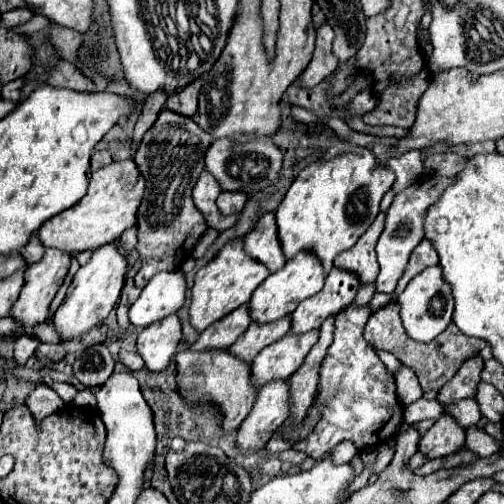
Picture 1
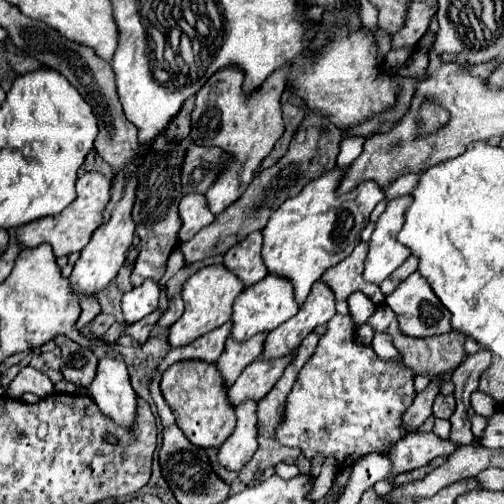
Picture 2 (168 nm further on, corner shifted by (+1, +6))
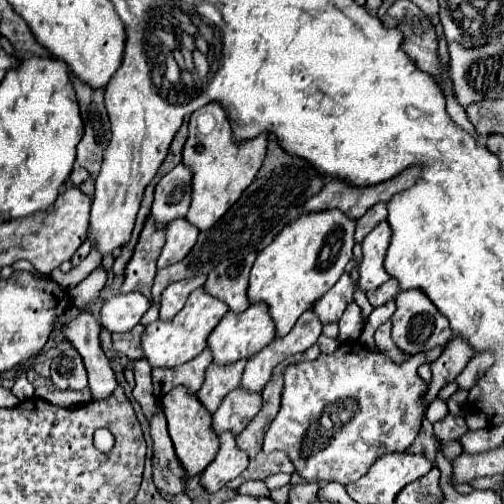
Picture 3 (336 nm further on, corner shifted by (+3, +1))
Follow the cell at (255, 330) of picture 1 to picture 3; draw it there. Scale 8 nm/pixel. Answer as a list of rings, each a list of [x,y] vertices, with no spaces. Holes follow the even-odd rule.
[[[237,361],[231,365],[223,365],[223,367],[219,367],[219,365],[207,367],[205,383],[197,391],[197,399],[205,405],[205,409],[215,413],[217,407],[221,405],[223,397],[239,387],[243,367],[245,367],[245,361]]]

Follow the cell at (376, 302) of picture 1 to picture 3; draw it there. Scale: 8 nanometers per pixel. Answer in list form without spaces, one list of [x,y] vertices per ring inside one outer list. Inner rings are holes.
[[[349,303],[339,321],[339,341],[357,341],[363,331],[363,317],[355,303]]]

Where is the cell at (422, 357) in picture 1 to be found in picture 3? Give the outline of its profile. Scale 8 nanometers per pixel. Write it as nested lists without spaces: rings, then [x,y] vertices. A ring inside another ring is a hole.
[[[385,321],[385,323],[375,331],[375,343],[377,343],[377,347],[379,347],[385,355],[389,355],[393,361],[403,363],[405,359],[409,359],[409,355],[405,355],[401,349],[397,349],[397,345],[395,345],[393,339],[391,339],[391,321]]]

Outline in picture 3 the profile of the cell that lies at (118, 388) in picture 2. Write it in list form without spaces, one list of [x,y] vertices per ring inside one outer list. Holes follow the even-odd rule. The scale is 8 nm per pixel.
[[[81,311],[77,317],[71,317],[61,325],[61,335],[83,359],[83,365],[89,373],[89,389],[93,399],[107,399],[117,387],[117,381],[109,359],[99,345],[99,331],[99,321],[91,315],[91,311]]]

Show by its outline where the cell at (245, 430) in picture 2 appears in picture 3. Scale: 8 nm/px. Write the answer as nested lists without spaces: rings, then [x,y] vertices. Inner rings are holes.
[[[221,433],[219,441],[221,441],[221,447],[219,447],[215,459],[201,473],[201,485],[205,487],[207,493],[219,491],[227,481],[239,477],[249,465],[247,453],[237,449],[237,445],[235,445],[235,435]]]

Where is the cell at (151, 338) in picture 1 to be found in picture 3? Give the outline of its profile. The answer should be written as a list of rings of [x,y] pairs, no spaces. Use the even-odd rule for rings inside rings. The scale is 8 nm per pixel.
[[[195,275],[195,277],[181,279],[173,285],[169,285],[161,297],[161,319],[171,321],[179,313],[179,309],[185,305],[187,297],[195,289],[199,289],[203,283],[205,283],[205,275]]]

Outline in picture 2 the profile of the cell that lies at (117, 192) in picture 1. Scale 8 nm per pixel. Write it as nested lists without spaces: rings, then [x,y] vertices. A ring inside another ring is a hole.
[[[85,172],[77,180],[77,198],[57,216],[45,216],[35,222],[29,222],[21,228],[17,228],[17,238],[23,246],[39,246],[43,242],[53,246],[55,256],[69,256],[71,252],[79,252],[85,248],[91,240],[91,234],[99,224],[103,224],[105,208],[111,200],[111,178],[101,174],[101,172]]]

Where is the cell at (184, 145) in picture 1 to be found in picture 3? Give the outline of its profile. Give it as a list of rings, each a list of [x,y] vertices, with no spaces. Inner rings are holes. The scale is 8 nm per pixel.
[[[151,217],[147,219],[139,241],[135,245],[133,257],[125,267],[125,277],[123,277],[123,285],[121,285],[121,293],[131,293],[131,291],[139,291],[143,293],[147,299],[151,299],[151,285],[157,273],[157,257],[163,249],[165,243],[165,229],[155,229]]]

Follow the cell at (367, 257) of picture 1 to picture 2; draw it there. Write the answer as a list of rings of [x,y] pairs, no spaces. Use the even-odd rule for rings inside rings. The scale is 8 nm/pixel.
[[[359,242],[355,246],[355,250],[351,252],[351,256],[347,256],[339,264],[335,264],[335,268],[329,268],[321,276],[323,282],[327,282],[327,286],[331,286],[337,300],[347,300],[353,292],[361,290],[377,306],[385,304],[385,296],[383,296],[381,288],[377,284],[363,280],[363,262],[367,256],[367,248],[369,248],[369,242]]]

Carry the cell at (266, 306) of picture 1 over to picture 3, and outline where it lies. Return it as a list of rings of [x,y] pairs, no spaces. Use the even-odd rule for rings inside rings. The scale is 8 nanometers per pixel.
[[[251,305],[247,311],[235,315],[235,313],[227,313],[219,325],[213,329],[213,333],[207,339],[207,347],[213,353],[213,363],[215,365],[231,365],[235,361],[241,359],[249,359],[255,353],[259,353],[265,345],[269,345],[275,337],[275,327],[273,327],[273,319],[267,313],[265,305]]]

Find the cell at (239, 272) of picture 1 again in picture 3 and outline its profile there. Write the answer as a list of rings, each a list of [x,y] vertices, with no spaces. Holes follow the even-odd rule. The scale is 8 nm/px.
[[[201,289],[193,291],[185,303],[185,307],[171,319],[171,321],[161,321],[157,319],[155,323],[147,325],[143,335],[141,335],[141,349],[143,357],[149,361],[153,369],[157,367],[177,367],[181,363],[191,361],[205,349],[205,341],[209,333],[215,329],[215,325],[221,321],[221,317],[227,313],[227,307],[223,301],[207,295]]]

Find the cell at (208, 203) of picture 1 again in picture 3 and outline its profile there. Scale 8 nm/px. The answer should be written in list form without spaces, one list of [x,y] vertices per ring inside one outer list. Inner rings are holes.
[[[185,219],[173,221],[167,227],[167,233],[165,233],[167,241],[165,241],[163,251],[157,259],[157,269],[163,269],[163,267],[183,261],[187,257],[187,253],[193,249],[197,235],[199,235],[199,231],[191,223],[187,223]]]

